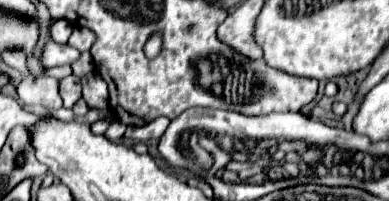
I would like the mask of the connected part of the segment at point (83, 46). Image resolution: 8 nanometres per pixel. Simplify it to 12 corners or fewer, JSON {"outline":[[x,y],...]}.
{"outline":[[74,27],[68,42],[81,52],[96,39],[86,27]]}

